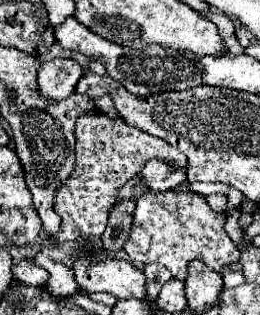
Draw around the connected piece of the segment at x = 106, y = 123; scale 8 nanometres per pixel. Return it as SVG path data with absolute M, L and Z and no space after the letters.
M100 111L84 113L76 123L76 169L56 195L56 213L62 217L62 231L52 241L66 243L76 239L100 237L104 233L108 213L114 205L118 189L136 173L142 171L148 159L166 159L174 167L186 167L186 157L170 147L166 141L146 135L144 131L126 125L124 121L112 121Z

